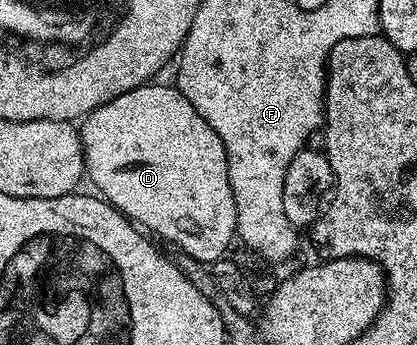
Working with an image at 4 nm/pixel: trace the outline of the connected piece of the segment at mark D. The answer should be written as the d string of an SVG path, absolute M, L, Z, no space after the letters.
M155 85L132 86L129 92L116 94L109 104L101 104L101 108L97 108L92 114L82 119L78 132L80 144L83 146L83 162L86 166L85 174L89 180L91 177L92 184L96 186L94 189L106 201L110 202L115 209L120 210L125 217L130 218L136 226L150 232L156 239L164 238L165 241L172 242L175 246L180 246L181 249L179 250L184 255L196 258L204 264L212 264L222 259L228 253L226 252L227 249L229 249L228 251L232 249L231 241L234 243L237 238L235 233L237 208L233 200L233 188L229 184L229 168L227 167L225 144L221 144L221 136L217 136L217 132L213 132L213 128L209 128L209 124L205 124L205 120L201 120L201 112L197 112L197 108L193 108L193 104L189 104L189 100L185 100L185 96L179 89L172 89L170 85L168 85L169 87Z

